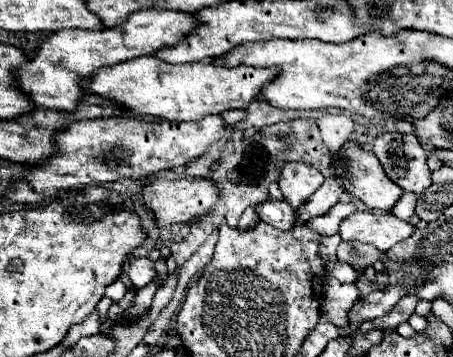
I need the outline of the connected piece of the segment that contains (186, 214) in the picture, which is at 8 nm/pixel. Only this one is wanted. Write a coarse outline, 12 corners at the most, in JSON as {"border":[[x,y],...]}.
{"border":[[206,177],[152,181],[142,203],[160,227],[204,217],[220,199]]}

